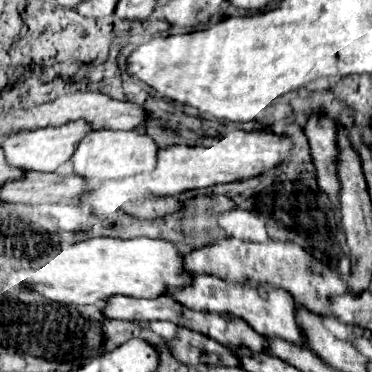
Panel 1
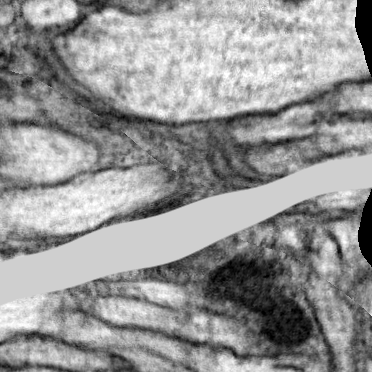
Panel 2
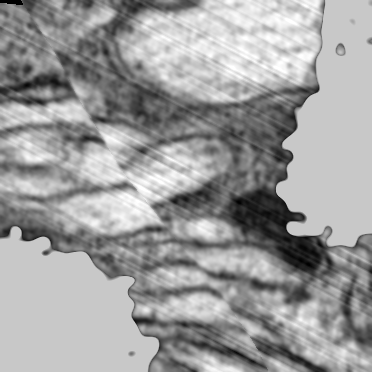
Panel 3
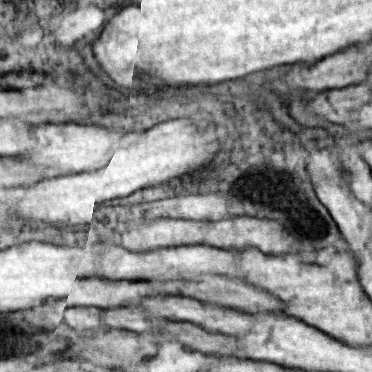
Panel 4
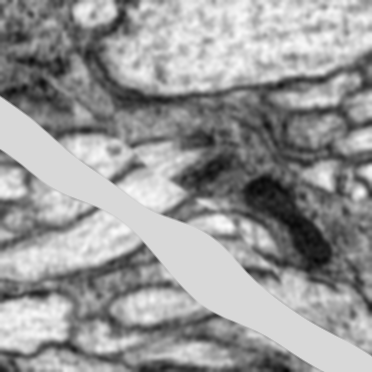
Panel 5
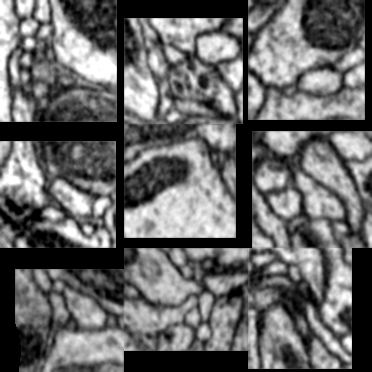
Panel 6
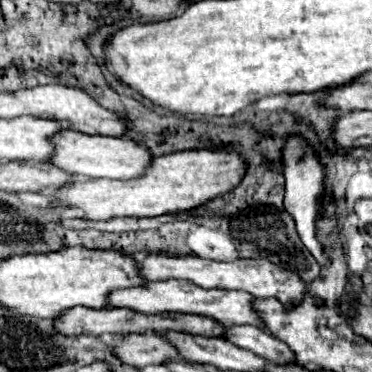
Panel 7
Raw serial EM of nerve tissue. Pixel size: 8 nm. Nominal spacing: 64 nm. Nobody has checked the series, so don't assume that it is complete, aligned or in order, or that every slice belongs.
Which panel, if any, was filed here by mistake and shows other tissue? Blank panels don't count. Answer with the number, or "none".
6

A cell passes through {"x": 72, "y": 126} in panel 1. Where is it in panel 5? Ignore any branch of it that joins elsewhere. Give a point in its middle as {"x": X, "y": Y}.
{"x": 5, "y": 183}

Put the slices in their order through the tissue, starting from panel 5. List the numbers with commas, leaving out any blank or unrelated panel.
5, 2, 4, 3, 7, 1

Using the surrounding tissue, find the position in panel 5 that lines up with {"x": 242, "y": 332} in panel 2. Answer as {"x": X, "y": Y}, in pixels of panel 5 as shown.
{"x": 280, "y": 240}

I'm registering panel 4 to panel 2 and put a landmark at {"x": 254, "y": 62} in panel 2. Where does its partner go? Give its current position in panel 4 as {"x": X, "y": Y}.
{"x": 279, "y": 18}

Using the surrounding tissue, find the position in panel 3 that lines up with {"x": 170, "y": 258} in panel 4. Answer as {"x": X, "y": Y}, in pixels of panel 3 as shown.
{"x": 170, "y": 301}

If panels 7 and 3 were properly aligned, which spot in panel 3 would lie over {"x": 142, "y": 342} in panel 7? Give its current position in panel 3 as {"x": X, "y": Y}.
{"x": 162, "y": 357}

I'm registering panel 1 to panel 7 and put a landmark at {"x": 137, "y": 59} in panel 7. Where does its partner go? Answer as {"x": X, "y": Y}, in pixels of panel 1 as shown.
{"x": 151, "y": 65}

